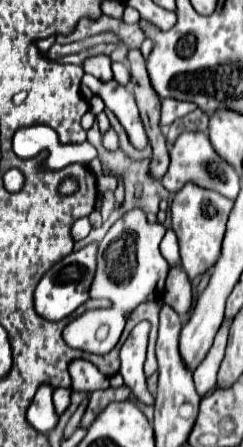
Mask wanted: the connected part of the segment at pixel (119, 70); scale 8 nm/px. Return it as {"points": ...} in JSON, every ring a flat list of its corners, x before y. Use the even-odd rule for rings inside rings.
{"points":[[112,62,112,72,114,72,114,80,116,82,120,82,126,88,132,88,132,84,130,84,130,68,126,64]]}

